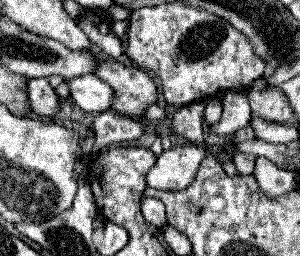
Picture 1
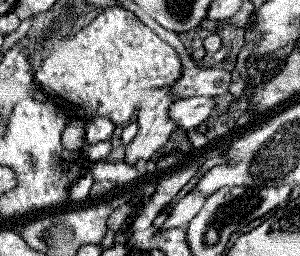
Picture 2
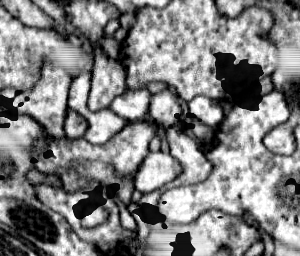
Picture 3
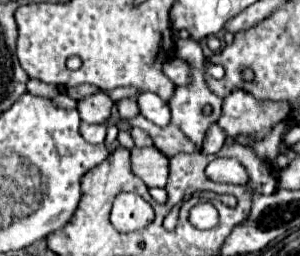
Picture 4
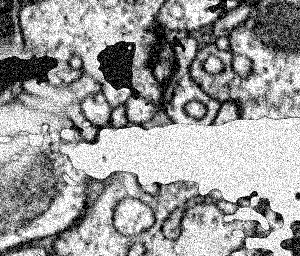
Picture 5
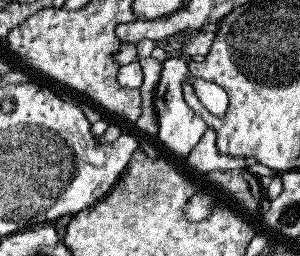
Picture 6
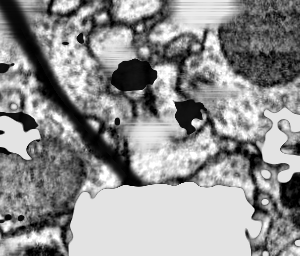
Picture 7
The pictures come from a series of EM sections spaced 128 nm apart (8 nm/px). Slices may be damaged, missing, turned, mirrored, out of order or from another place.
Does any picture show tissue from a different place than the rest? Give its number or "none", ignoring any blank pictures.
none

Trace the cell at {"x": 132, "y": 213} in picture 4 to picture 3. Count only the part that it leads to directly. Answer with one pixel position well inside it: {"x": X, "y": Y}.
{"x": 245, "y": 176}

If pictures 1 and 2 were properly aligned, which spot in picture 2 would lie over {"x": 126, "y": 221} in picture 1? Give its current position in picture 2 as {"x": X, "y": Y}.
{"x": 163, "y": 199}

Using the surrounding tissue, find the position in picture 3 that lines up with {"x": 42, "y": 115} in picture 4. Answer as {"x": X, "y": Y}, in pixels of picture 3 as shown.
{"x": 257, "y": 115}

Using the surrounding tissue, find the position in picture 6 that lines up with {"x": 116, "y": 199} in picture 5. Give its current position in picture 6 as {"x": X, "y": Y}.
{"x": 126, "y": 182}

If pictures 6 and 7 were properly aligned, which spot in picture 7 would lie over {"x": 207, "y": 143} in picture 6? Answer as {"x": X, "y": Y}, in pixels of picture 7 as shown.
{"x": 210, "y": 131}

